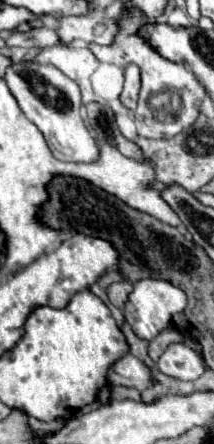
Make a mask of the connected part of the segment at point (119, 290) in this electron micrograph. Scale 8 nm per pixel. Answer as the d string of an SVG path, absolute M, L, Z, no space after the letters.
M123 280L123 282L111 284L109 290L107 290L107 294L109 294L109 300L111 300L117 308L123 308L125 302L127 302L127 296L131 294L131 290L133 290L133 284L127 282L127 280Z

